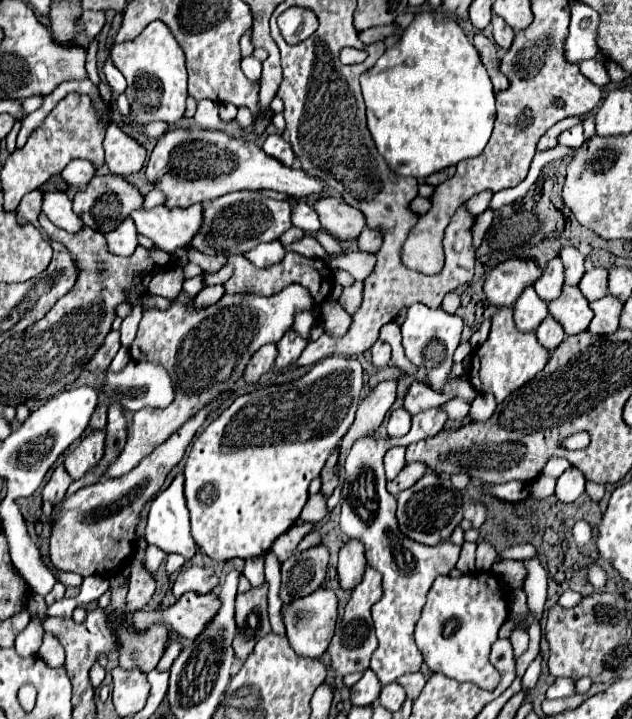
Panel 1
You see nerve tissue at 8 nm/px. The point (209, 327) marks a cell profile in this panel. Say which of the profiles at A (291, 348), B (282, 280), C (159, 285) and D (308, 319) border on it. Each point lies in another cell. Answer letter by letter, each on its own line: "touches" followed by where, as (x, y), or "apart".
A: touches (283, 335)
B: touches (277, 293)
C: touches (175, 297)
D: touches (302, 311)

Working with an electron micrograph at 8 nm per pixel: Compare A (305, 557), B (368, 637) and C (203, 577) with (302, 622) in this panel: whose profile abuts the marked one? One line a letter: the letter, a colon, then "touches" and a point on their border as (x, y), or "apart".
A: touches (303, 595)
B: touches (332, 636)
C: apart

